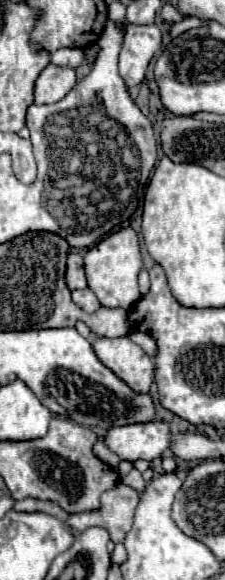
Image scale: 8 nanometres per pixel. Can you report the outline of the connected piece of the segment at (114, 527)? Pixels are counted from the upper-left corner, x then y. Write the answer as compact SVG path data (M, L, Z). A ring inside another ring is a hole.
M125 483L101 495L101 509L67 517L65 525L79 537L87 527L107 529L113 543L121 543L133 525L133 513L139 503L139 493Z

